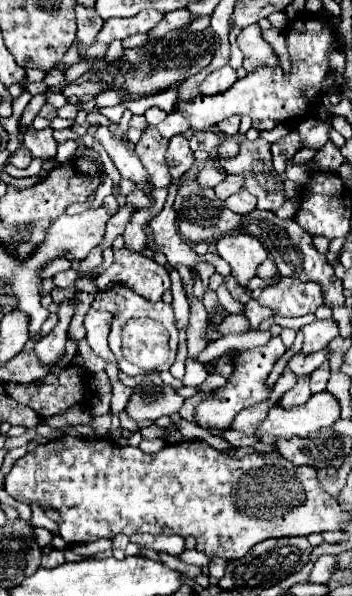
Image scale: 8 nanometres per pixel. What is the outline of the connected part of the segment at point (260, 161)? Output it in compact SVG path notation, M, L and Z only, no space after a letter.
M258 138L254 142L242 140L240 152L234 158L216 158L226 174L240 174L246 178L246 190L258 198L260 210L278 210L284 202L284 182L272 168L270 142Z

